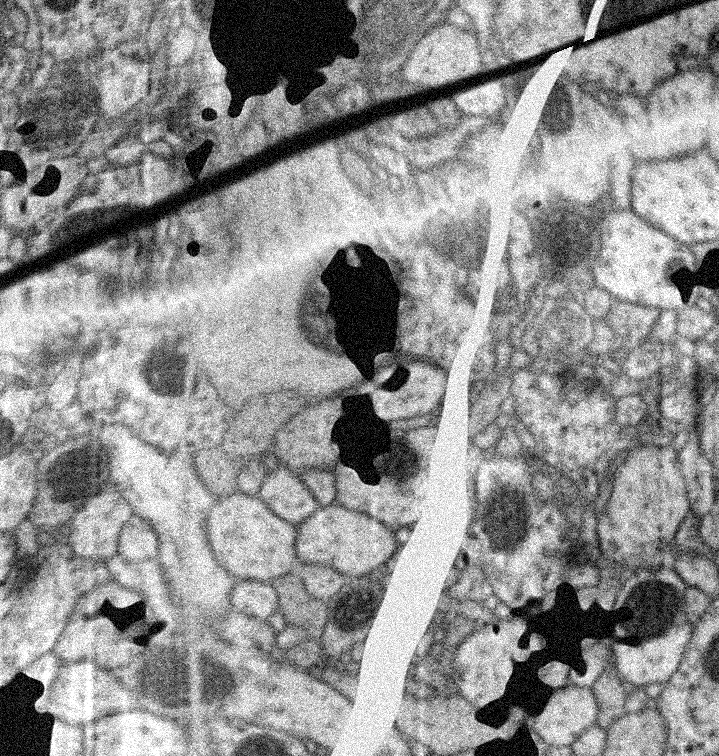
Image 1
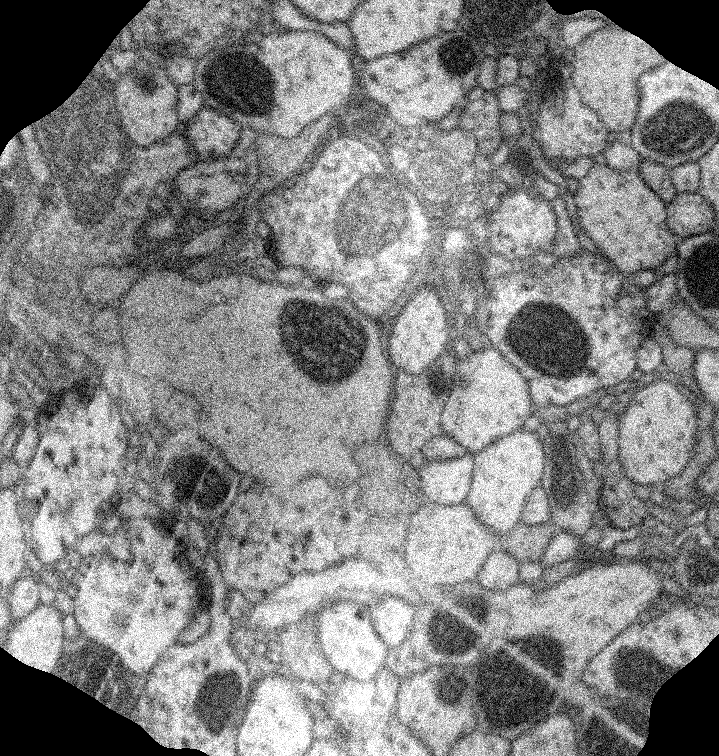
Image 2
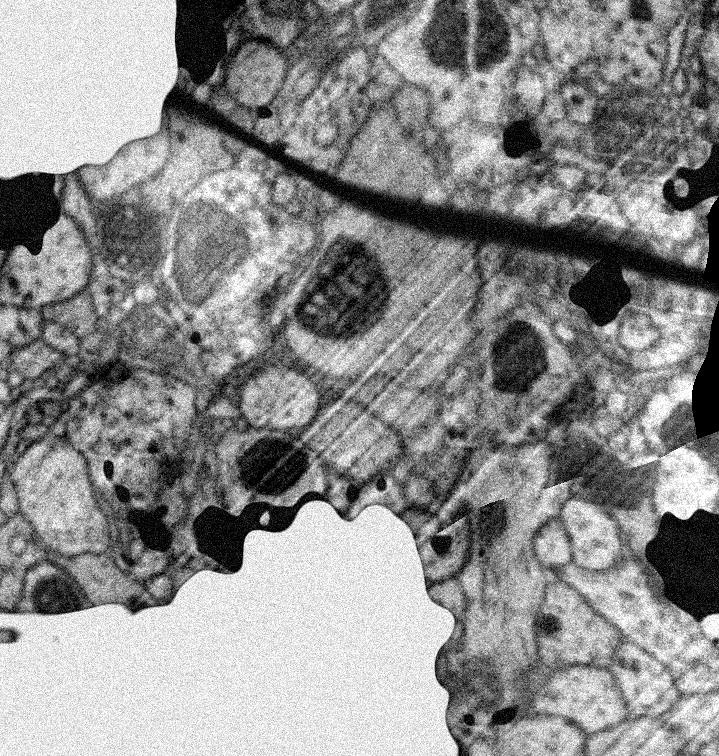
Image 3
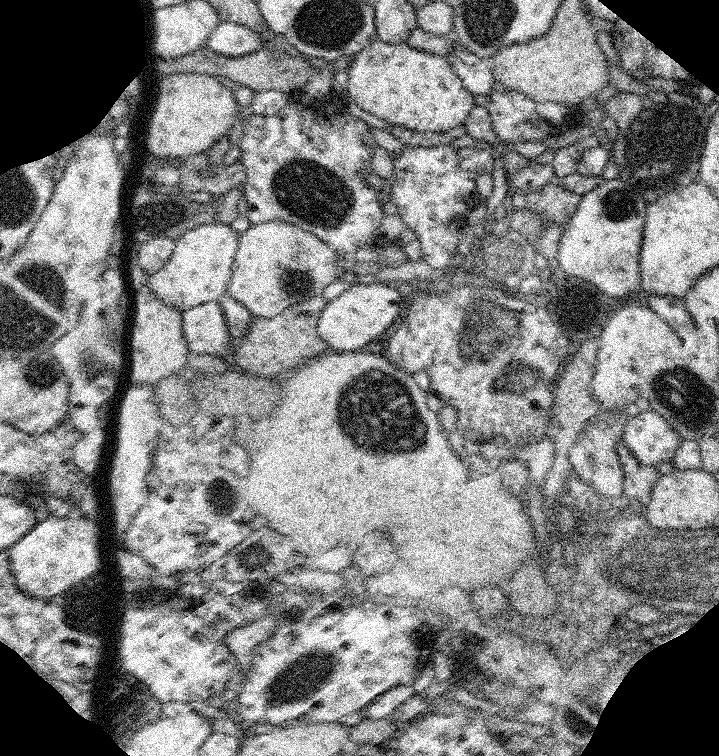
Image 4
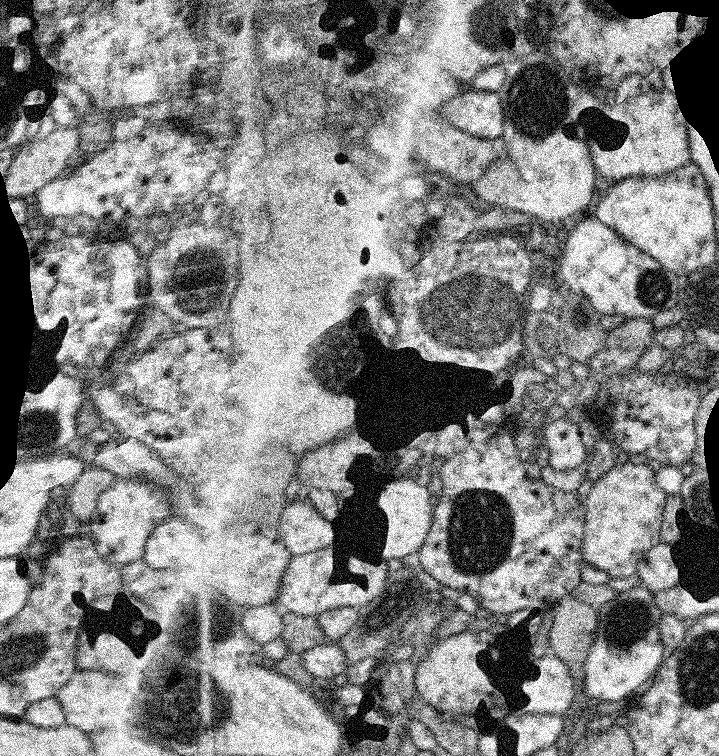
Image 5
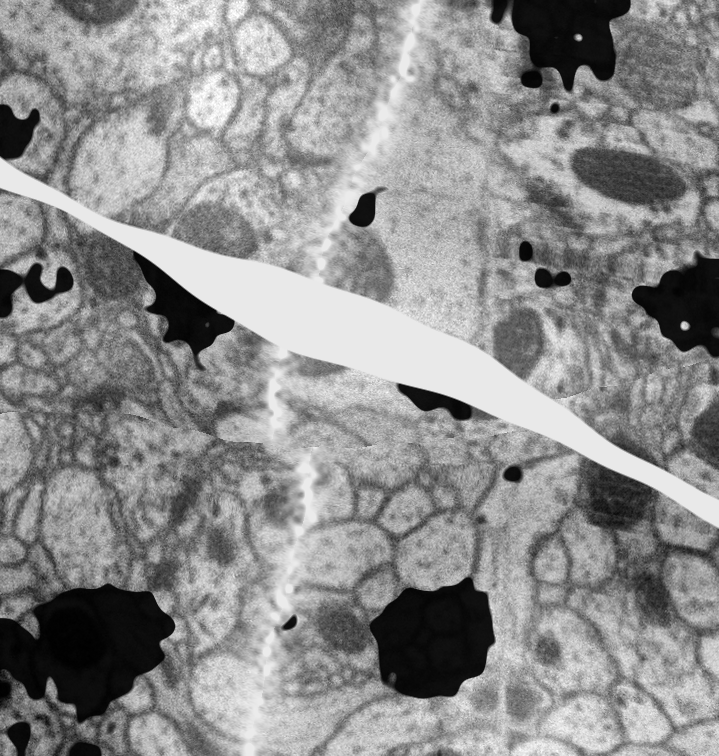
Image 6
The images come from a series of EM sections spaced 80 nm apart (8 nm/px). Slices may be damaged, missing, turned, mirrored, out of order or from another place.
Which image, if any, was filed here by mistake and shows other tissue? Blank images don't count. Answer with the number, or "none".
none

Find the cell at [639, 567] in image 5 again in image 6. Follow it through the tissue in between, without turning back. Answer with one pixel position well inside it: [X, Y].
[12, 609]

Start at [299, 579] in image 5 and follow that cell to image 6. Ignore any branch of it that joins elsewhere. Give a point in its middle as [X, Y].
[337, 556]

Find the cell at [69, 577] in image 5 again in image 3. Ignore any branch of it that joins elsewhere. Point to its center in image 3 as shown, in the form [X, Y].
[673, 631]

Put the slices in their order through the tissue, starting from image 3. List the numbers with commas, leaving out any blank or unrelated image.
3, 6, 1, 4, 2, 5

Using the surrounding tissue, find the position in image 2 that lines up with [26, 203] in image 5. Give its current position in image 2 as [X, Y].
[27, 575]

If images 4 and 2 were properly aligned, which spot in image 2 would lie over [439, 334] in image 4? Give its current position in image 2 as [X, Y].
[383, 262]

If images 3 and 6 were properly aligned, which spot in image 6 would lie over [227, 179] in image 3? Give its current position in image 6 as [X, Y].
[224, 180]

